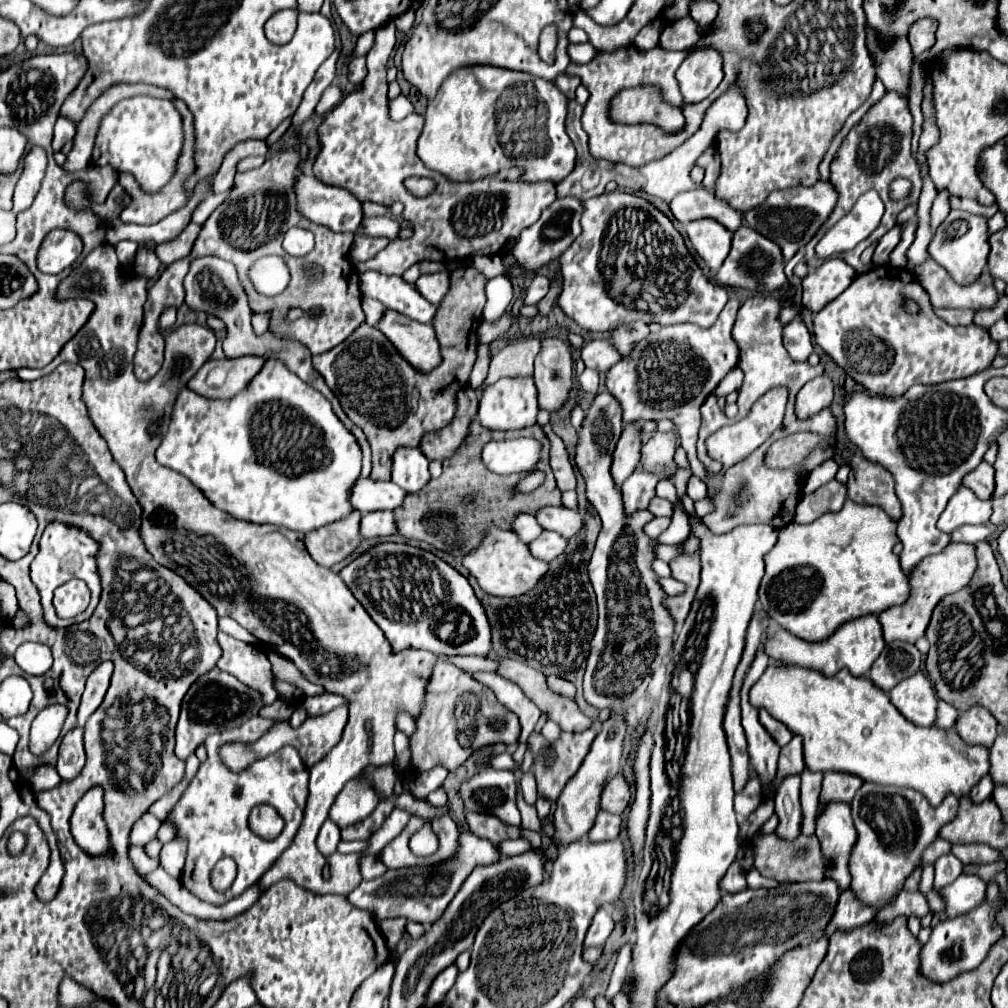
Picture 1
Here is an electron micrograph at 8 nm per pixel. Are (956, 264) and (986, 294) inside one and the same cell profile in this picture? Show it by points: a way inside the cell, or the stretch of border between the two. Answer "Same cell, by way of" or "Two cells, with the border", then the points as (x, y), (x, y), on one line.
Two cells, with the border (929, 258), (932, 258), (937, 264), (943, 265), (944, 269), (947, 269), (947, 272), (950, 273), (953, 280), (959, 285), (971, 285), (986, 271)

